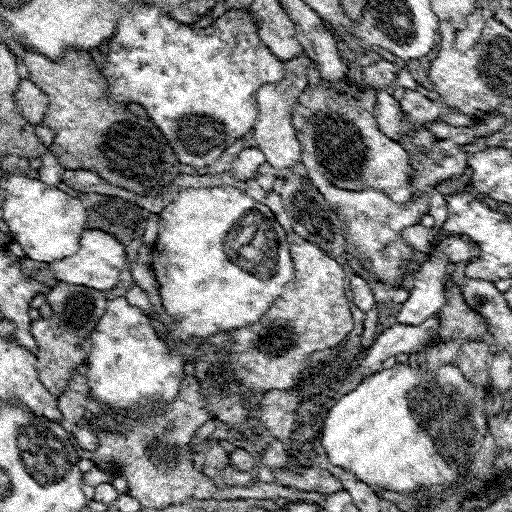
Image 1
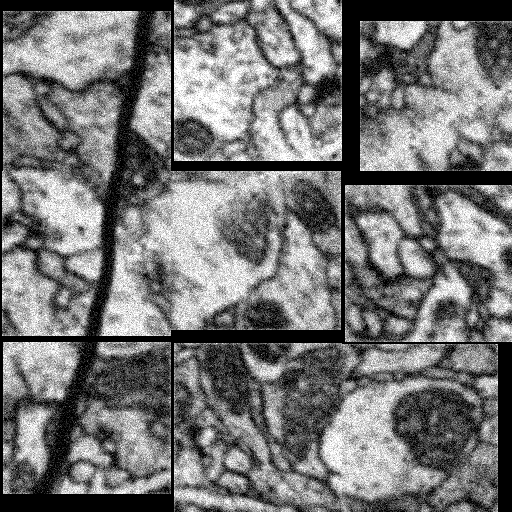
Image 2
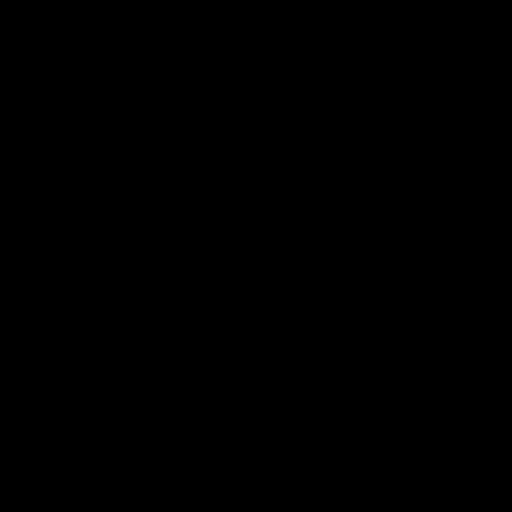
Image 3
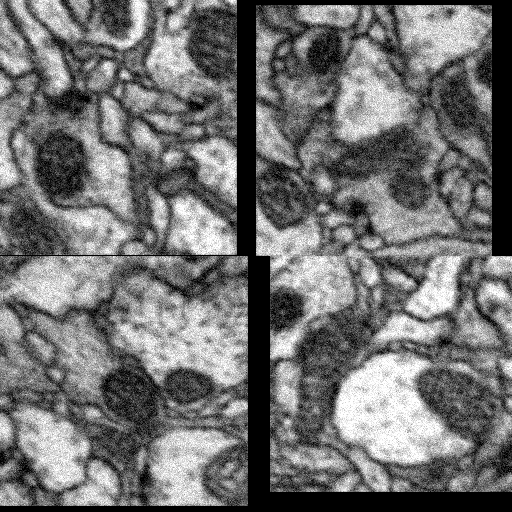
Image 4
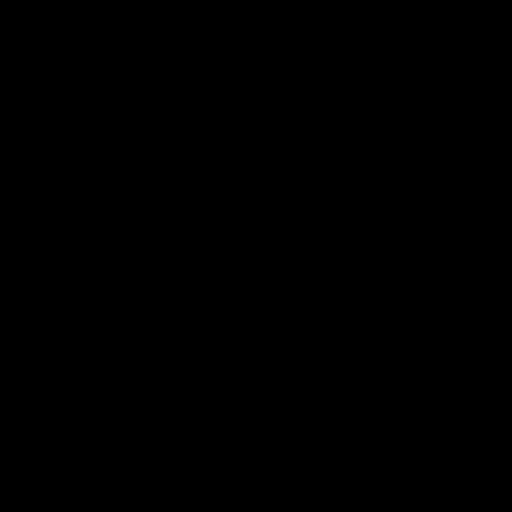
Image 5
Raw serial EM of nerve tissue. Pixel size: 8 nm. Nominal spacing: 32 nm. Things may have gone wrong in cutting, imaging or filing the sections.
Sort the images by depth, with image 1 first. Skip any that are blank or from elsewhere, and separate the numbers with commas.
1, 4, 2

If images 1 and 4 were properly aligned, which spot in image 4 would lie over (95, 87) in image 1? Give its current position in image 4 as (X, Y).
(96, 341)

